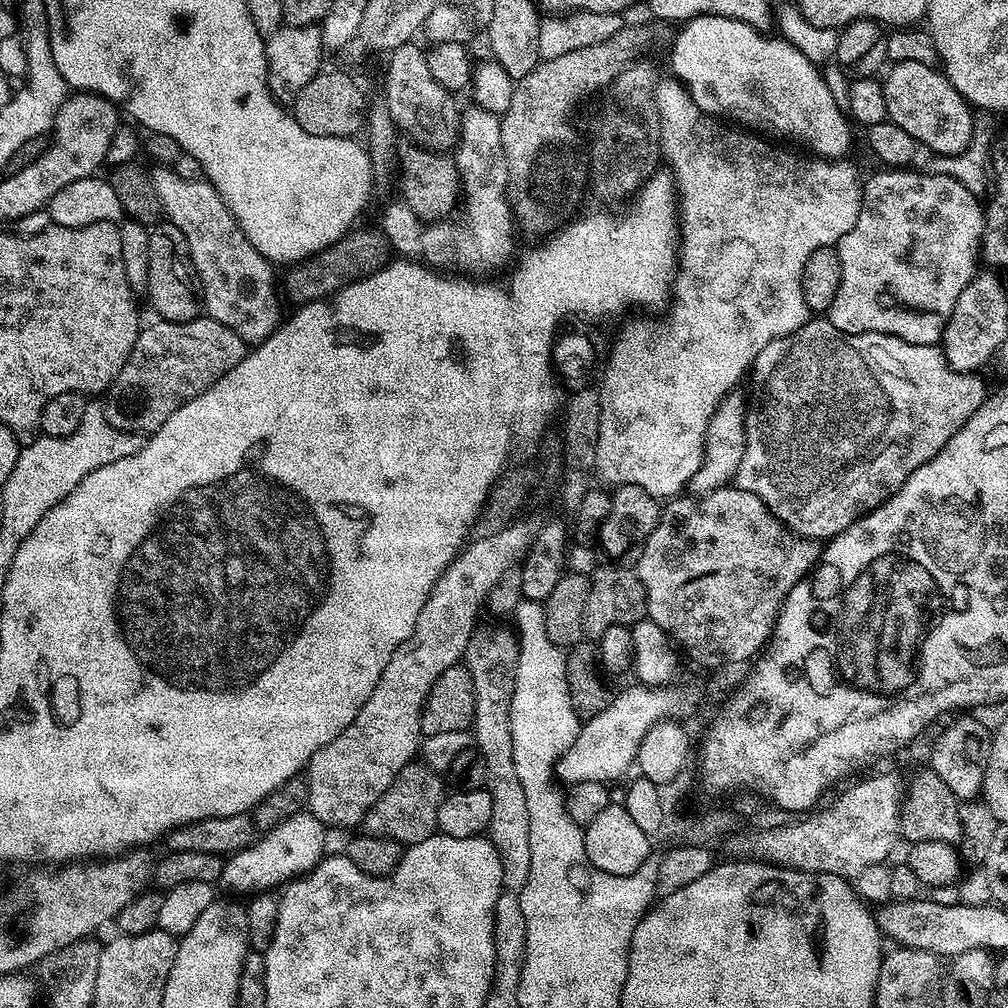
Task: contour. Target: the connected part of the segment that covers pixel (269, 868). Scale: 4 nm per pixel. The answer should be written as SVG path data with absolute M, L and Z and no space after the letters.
M305 810L294 814L294 818L286 818L282 826L274 826L274 830L263 833L253 844L241 847L233 856L227 857L219 883L225 884L232 892L247 894L279 889L320 863L326 852L324 832L325 824L311 812Z

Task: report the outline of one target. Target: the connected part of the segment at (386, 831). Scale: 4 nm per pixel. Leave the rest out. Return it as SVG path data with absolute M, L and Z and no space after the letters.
M413 762L402 766L398 778L374 802L368 815L364 817L363 827L373 836L394 838L405 846L417 844L426 838L437 835L438 810L446 795L445 777L424 762Z

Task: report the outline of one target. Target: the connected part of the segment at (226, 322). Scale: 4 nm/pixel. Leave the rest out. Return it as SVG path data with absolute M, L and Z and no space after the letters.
M156 166L153 169L150 172L152 185L158 194L163 215L167 223L182 230L188 243L188 258L192 261L196 273L200 275L203 311L212 319L222 322L222 326L230 326L230 330L234 330L234 334L238 334L238 338L242 338L245 345L261 344L282 323L281 297L278 295L277 277L276 280L272 277L273 265L248 241L239 222L232 217L231 210L224 203L224 198L216 193L216 187L208 183L207 179L182 178L182 174L168 166Z

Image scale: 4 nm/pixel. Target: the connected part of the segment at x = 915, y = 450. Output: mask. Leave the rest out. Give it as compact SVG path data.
M812 318L809 319L807 324L802 325L797 332L791 332L789 336L783 336L781 340L770 342L770 346L766 346L766 350L762 350L760 357L760 364L754 362L750 369L756 381L751 383L750 386L756 390L756 408L746 408L752 416L748 413L744 414L744 434L745 442L744 447L748 449L748 456L742 454L742 462L738 462L738 470L734 477L735 487L746 490L750 494L754 494L758 498L762 498L762 502L772 512L773 516L780 521L781 524L787 526L797 536L815 540L817 542L827 542L833 536L838 535L842 530L846 530L854 521L860 519L862 516L868 515L874 508L880 507L888 499L891 498L896 491L906 482L906 478L910 478L910 474L914 474L914 470L918 470L918 466L922 466L926 462L930 462L930 458L934 458L934 454L938 454L942 450L942 446L946 446L946 442L950 442L950 438L954 438L954 434L958 434L958 430L963 424L972 417L975 412L983 406L986 399L986 391L984 392L984 384L979 380L979 375L976 372L953 372L949 367L947 361L944 359L944 353L939 347L931 344L911 344L897 336L887 336L881 332L832 332L832 324L826 318Z

